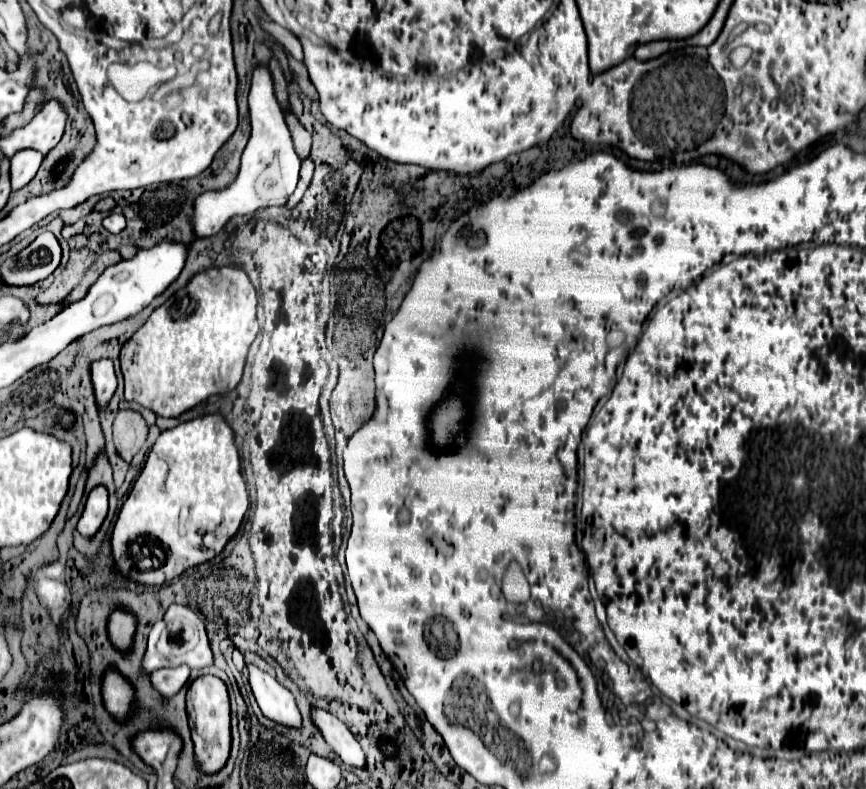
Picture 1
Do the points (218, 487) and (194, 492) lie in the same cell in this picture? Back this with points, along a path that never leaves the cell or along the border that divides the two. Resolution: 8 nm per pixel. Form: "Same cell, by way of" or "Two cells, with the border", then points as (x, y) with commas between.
Same cell, by way of (201, 496)

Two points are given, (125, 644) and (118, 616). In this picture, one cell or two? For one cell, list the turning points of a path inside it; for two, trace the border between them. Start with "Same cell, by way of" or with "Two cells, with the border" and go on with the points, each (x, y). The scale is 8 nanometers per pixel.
Same cell, by way of (124, 630)

